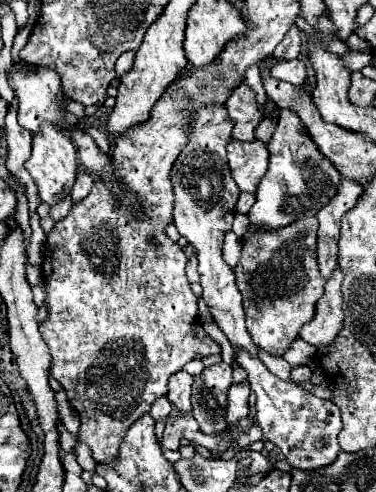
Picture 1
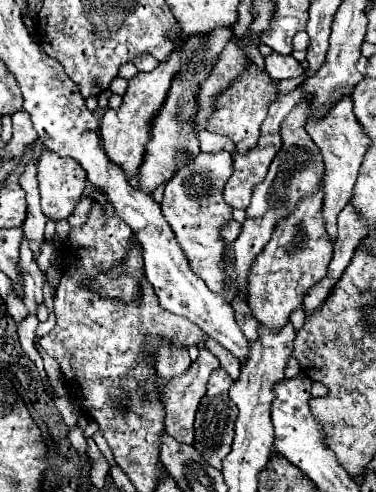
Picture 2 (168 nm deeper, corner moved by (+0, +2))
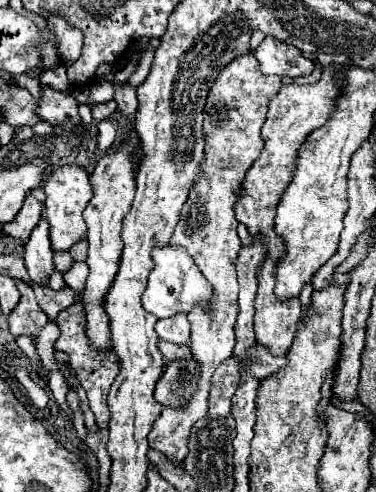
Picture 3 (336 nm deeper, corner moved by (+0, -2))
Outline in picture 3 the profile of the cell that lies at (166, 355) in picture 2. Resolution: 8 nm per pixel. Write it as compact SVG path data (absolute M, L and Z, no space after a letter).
M187 314L171 316L165 320L157 320L155 326L159 338L175 342L175 344L189 344L189 320Z

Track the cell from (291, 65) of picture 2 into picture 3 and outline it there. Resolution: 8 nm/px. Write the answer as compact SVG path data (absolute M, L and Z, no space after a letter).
M265 36L265 40L255 50L255 58L263 74L297 78L297 76L309 76L315 68L313 62L305 58L299 48L293 48L287 42L275 40L273 36Z

